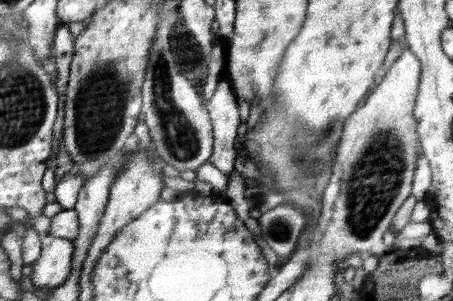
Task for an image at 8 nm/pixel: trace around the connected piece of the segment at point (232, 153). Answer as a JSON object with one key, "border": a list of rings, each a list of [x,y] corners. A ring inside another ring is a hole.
{"border":[[[229,78],[219,80],[213,97],[204,102],[208,108],[209,118],[213,125],[214,145],[209,162],[221,172],[230,174],[239,153],[237,144],[237,128],[239,128],[238,101],[233,94]]]}

